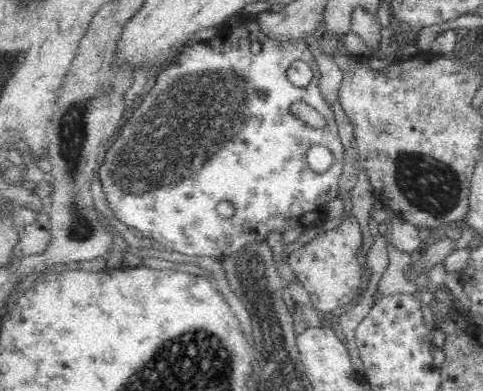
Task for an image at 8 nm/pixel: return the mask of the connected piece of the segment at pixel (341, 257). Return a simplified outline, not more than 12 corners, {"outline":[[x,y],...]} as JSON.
{"outline":[[347,213],[287,257],[319,313],[358,293],[363,233]]}

